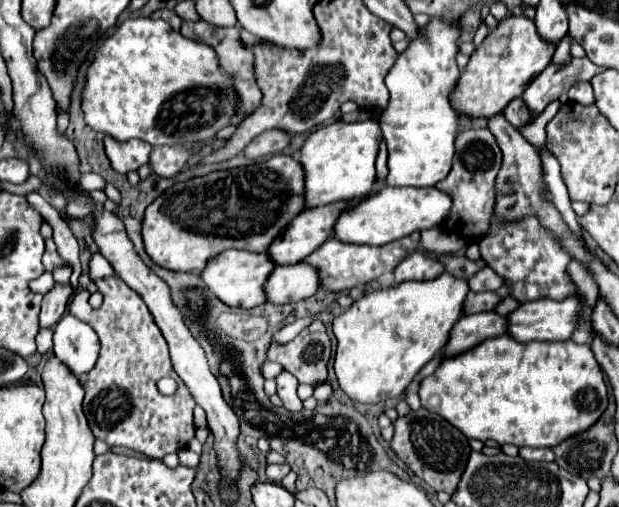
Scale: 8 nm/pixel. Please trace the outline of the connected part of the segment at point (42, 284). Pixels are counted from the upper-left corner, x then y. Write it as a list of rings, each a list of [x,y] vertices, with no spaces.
[[[45,272],[39,280],[35,280],[35,292],[41,292],[41,294],[47,294],[49,290],[53,290],[51,286],[55,284],[55,280],[53,280],[53,274],[51,272]]]

